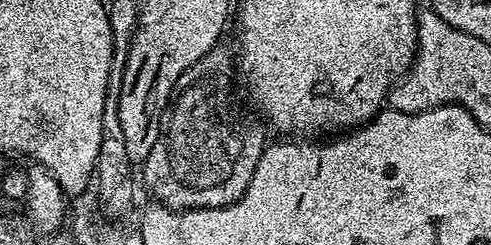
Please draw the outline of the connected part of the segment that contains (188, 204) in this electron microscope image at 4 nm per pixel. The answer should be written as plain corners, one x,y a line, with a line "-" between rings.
217,44
210,52
206,52
206,56
202,56
202,60
190,64
190,68
178,76
162,112
158,140
154,140
150,156
142,163
144,182
159,205
172,210
222,208
234,204
246,192
266,145
265,127
259,121
256,123
243,118
232,107
232,74
234,78
233,51
231,54
224,44

